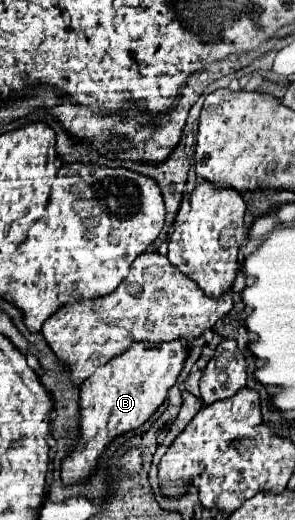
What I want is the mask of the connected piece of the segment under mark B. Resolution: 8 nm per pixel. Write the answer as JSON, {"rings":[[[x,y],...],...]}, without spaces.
{"rings":[[[177,338],[173,342],[161,342],[149,348],[145,342],[131,344],[123,354],[115,356],[103,366],[97,366],[95,374],[81,384],[79,412],[81,412],[81,436],[73,452],[61,464],[63,484],[75,484],[85,480],[105,446],[119,434],[139,428],[159,404],[167,398],[167,390],[177,382],[187,358],[187,340]]]}

